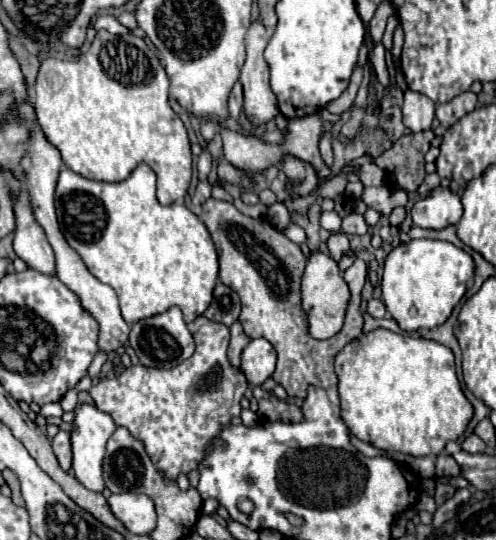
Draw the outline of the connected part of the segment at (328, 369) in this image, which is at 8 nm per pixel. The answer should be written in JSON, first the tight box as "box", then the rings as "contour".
{"box":[202,199,362,399],"contour":[[[208,199],[202,205],[202,221],[210,231],[218,251],[220,281],[234,289],[242,301],[240,323],[244,327],[244,333],[250,339],[268,339],[278,351],[278,365],[272,379],[280,383],[292,399],[304,399],[308,385],[318,385],[324,389],[336,385],[336,353],[346,343],[362,335],[360,295],[350,301],[348,317],[342,331],[328,341],[316,341],[308,333],[306,311],[302,309],[300,299],[300,279],[306,265],[302,249],[292,243],[282,231],[274,229],[266,219],[246,217],[228,201]]]}

